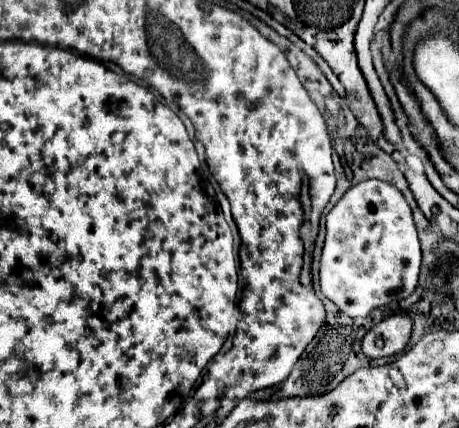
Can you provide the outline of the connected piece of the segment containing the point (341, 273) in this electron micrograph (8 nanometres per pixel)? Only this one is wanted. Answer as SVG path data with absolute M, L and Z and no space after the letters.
M380 179L360 181L352 185L326 215L326 243L320 259L320 287L322 293L332 299L338 309L342 309L342 313L350 317L368 317L372 309L390 301L400 301L416 289L420 259L420 241L404 195L392 183Z

